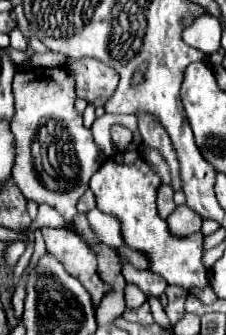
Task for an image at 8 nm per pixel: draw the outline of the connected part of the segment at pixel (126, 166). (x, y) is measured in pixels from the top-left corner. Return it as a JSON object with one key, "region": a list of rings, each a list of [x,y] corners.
{"region":[[[137,152],[113,154],[91,178],[91,190],[95,194],[97,208],[119,220],[123,242],[147,256],[149,270],[163,276],[171,286],[181,286],[189,292],[195,288],[203,290],[209,286],[207,268],[203,266],[204,236],[201,232],[185,238],[171,234],[167,222],[161,220],[155,204],[159,184],[159,176],[147,166],[143,156],[137,156]]]}

